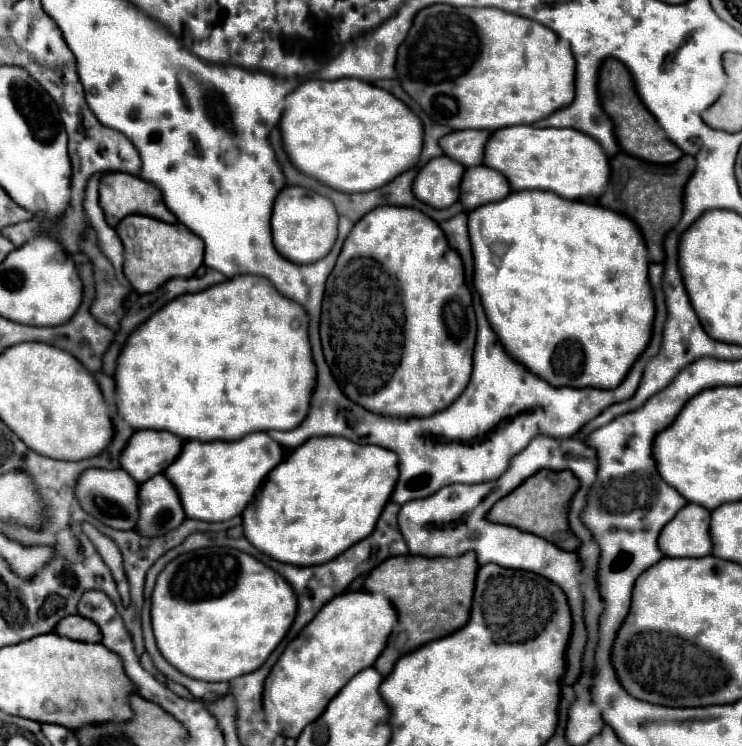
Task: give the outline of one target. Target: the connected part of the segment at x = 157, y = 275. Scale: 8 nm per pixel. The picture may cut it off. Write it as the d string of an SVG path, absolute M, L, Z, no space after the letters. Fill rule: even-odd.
M128 215L116 227L124 245L124 275L136 293L150 293L172 277L192 277L202 265L204 243L182 223L164 223L144 215Z

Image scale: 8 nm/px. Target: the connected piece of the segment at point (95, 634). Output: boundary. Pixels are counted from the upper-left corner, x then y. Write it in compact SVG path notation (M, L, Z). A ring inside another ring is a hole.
M80 615L60 619L60 623L54 627L54 633L58 633L60 637L68 637L72 641L84 641L84 643L98 643L102 639L100 629L94 627L90 619L84 619Z

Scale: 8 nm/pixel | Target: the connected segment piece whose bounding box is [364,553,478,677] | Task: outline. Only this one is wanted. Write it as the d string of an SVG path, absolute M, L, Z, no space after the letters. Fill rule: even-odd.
M466 553L458 561L440 559L440 557L428 559L428 557L414 557L414 555L390 557L370 571L370 575L364 581L364 589L374 595L376 593L384 595L388 601L392 601L398 613L398 623L392 635L394 641L386 645L386 649L374 663L374 669L382 677L386 677L392 671L396 659L406 651L410 653L420 645L446 637L466 625L470 617L476 571L478 571L478 563L474 553ZM396 637L398 641L406 641L398 649L396 649Z

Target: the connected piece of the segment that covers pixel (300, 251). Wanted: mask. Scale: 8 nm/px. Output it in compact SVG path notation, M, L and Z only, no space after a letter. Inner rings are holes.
M284 187L276 201L272 211L272 239L276 251L294 263L314 263L326 257L336 241L338 235L338 215L330 199L300 189L300 187Z

